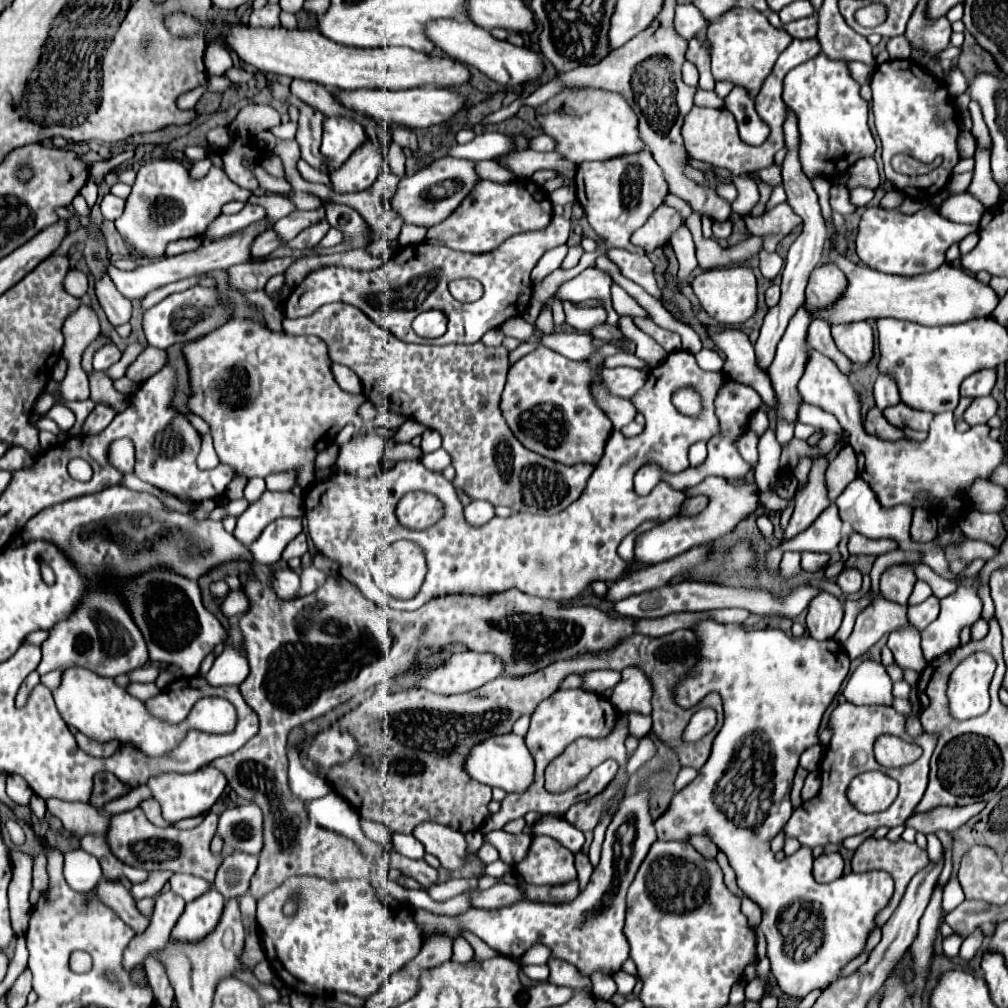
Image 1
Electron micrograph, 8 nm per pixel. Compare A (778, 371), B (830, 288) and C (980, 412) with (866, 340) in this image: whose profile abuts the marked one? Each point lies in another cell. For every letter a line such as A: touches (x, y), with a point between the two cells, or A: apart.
A: apart
B: apart
C: apart

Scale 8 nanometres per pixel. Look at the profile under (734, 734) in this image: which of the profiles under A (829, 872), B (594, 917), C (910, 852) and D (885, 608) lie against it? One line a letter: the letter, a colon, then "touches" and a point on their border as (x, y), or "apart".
A: touches (817, 880)
B: touches (655, 830)
C: touches (890, 895)
D: touches (845, 652)

